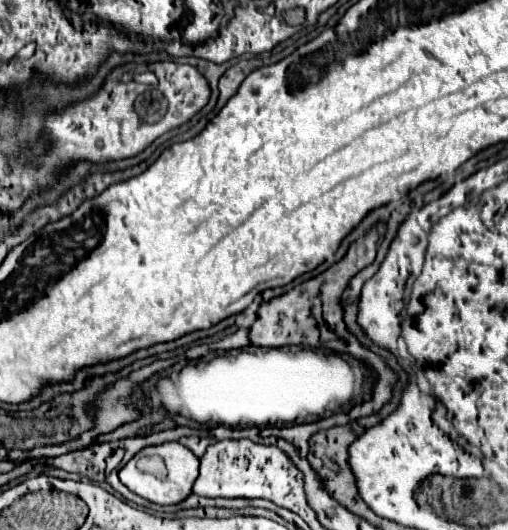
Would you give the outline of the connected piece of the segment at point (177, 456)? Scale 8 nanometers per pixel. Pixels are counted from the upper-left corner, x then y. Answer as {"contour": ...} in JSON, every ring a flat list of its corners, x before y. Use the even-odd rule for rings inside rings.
{"contour":[[163,443,155,447,145,447,119,471,119,479,125,487,129,487,139,497,159,505,173,505,189,497,197,475,199,475,199,459,181,443],[149,457,159,457,163,461,165,469,163,475,149,475]]}

